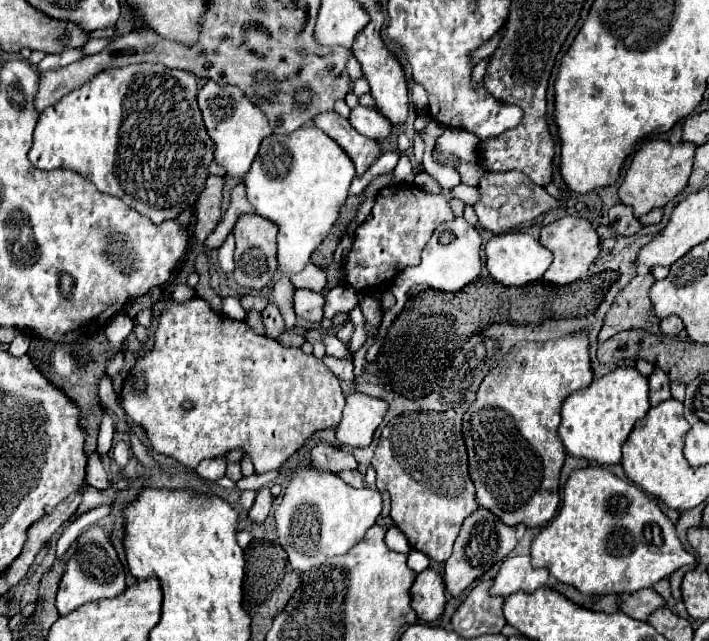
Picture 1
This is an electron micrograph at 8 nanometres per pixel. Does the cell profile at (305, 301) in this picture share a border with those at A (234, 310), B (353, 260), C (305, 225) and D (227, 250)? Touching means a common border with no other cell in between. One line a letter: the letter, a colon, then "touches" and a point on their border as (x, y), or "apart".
A: apart
B: apart
C: touches (294, 307)
D: apart

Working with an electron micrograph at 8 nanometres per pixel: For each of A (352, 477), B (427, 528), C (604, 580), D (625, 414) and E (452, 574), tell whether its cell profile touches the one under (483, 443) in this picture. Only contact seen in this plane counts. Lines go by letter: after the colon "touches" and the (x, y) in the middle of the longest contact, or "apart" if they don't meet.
A: apart
B: touches (468, 462)
C: touches (550, 519)
D: touches (560, 414)
E: touches (497, 517)

